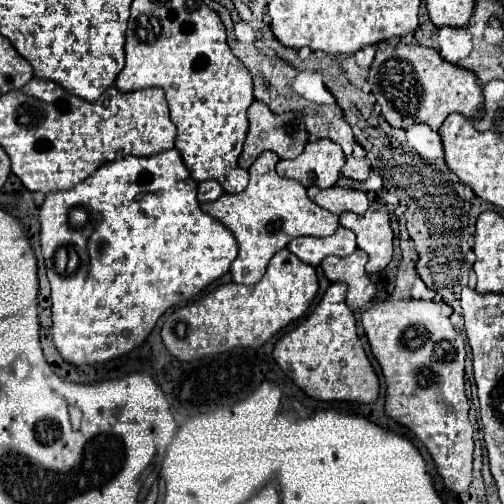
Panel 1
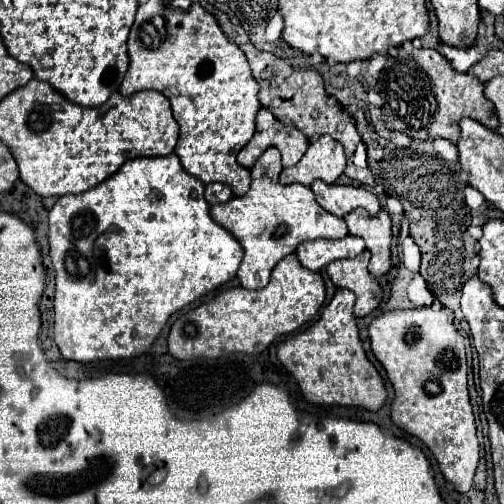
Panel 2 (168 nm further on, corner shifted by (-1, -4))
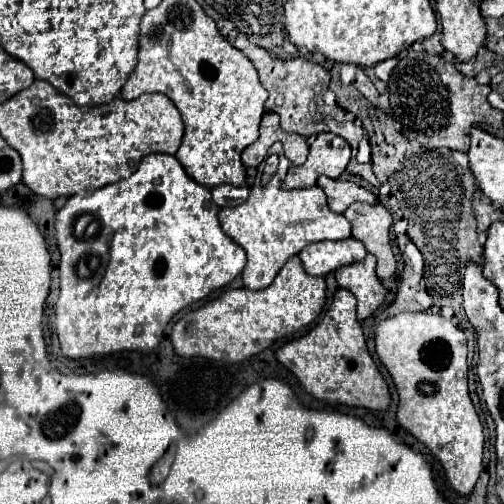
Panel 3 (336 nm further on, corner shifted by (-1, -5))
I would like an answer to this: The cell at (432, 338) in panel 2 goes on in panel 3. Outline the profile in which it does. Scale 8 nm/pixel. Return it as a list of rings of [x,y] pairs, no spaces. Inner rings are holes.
[[[402,312],[382,320],[376,326],[374,340],[376,354],[390,372],[400,396],[398,424],[430,448],[458,494],[470,494],[482,472],[484,434],[468,396],[464,332],[432,312]]]

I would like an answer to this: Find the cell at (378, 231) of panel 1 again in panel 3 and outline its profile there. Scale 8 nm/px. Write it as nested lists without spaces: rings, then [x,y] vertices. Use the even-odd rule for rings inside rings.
[[[352,204],[346,208],[344,218],[352,224],[352,236],[376,256],[378,278],[392,278],[396,272],[396,260],[390,246],[390,212],[382,204]]]

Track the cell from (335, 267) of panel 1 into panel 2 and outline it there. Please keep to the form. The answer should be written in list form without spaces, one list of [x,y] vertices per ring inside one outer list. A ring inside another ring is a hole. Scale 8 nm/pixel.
[[[364,251],[354,259],[340,259],[328,265],[328,275],[332,283],[336,287],[344,287],[356,293],[356,305],[354,305],[356,317],[366,317],[382,301],[382,289],[366,269],[368,259],[370,253]]]

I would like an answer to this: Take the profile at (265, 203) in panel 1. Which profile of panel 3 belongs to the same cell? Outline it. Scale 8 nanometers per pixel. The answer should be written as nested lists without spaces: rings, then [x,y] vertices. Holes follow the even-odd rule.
[[[274,144],[268,154],[280,156],[280,166],[276,174],[272,174],[268,182],[262,182],[262,172],[258,170],[250,182],[248,200],[236,208],[220,208],[218,214],[222,230],[248,254],[242,280],[244,286],[250,290],[262,290],[270,286],[286,260],[298,254],[304,246],[318,240],[344,240],[350,236],[350,222],[342,214],[330,212],[326,204],[326,194],[318,186],[282,190],[282,178],[290,168],[290,162],[282,152],[282,144]]]

